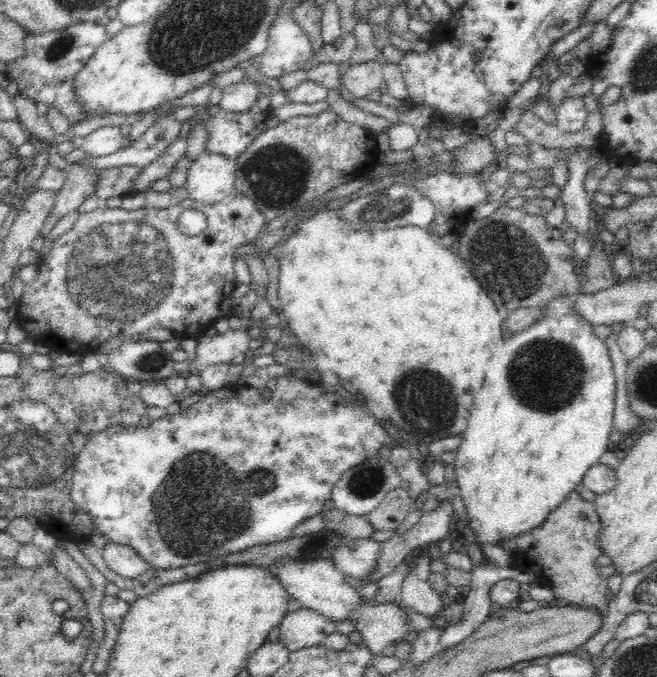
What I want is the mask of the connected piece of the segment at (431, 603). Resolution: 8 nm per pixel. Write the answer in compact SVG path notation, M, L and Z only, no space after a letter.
M427 548L419 549L411 562L397 599L402 607L408 607L422 616L437 620L444 608L441 595L432 590L428 582L431 573L430 562Z

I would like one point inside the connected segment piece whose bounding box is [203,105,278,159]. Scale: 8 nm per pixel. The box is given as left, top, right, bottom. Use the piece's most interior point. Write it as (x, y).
(228, 133)

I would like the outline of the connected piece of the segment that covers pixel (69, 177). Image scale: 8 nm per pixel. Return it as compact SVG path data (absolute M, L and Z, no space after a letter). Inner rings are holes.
M28 132L28 140L36 146L46 149L48 160L52 167L65 170L65 183L57 192L57 197L54 206L51 209L50 215L46 218L39 235L43 238L48 237L55 225L70 212L78 210L78 207L88 196L94 194L94 184L96 184L96 174L98 169L94 167L82 167L78 163L68 163L61 157L54 143L39 138Z

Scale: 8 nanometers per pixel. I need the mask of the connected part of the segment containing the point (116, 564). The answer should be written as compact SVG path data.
M107 543L101 551L108 568L114 570L130 582L140 576L150 566L132 547L128 545Z

